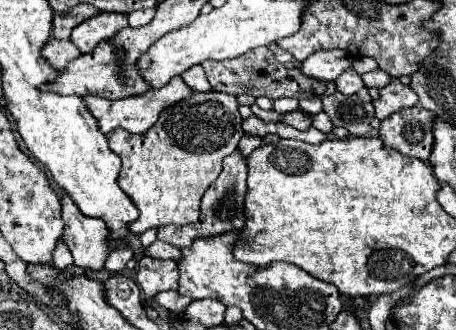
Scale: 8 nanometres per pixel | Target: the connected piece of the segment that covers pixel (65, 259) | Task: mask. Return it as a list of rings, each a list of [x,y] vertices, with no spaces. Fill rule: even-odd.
[[[58,239],[56,251],[54,251],[54,265],[60,267],[60,269],[68,269],[68,267],[72,267],[72,253],[68,251],[68,247],[64,245],[62,239]]]

